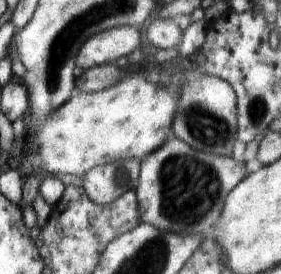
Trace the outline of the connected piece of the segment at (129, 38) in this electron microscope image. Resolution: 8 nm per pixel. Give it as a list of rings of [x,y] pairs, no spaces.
[[[127,25],[112,28],[91,35],[79,49],[76,63],[84,70],[107,65],[121,56],[127,56],[135,48],[139,49],[141,38],[137,27]]]

